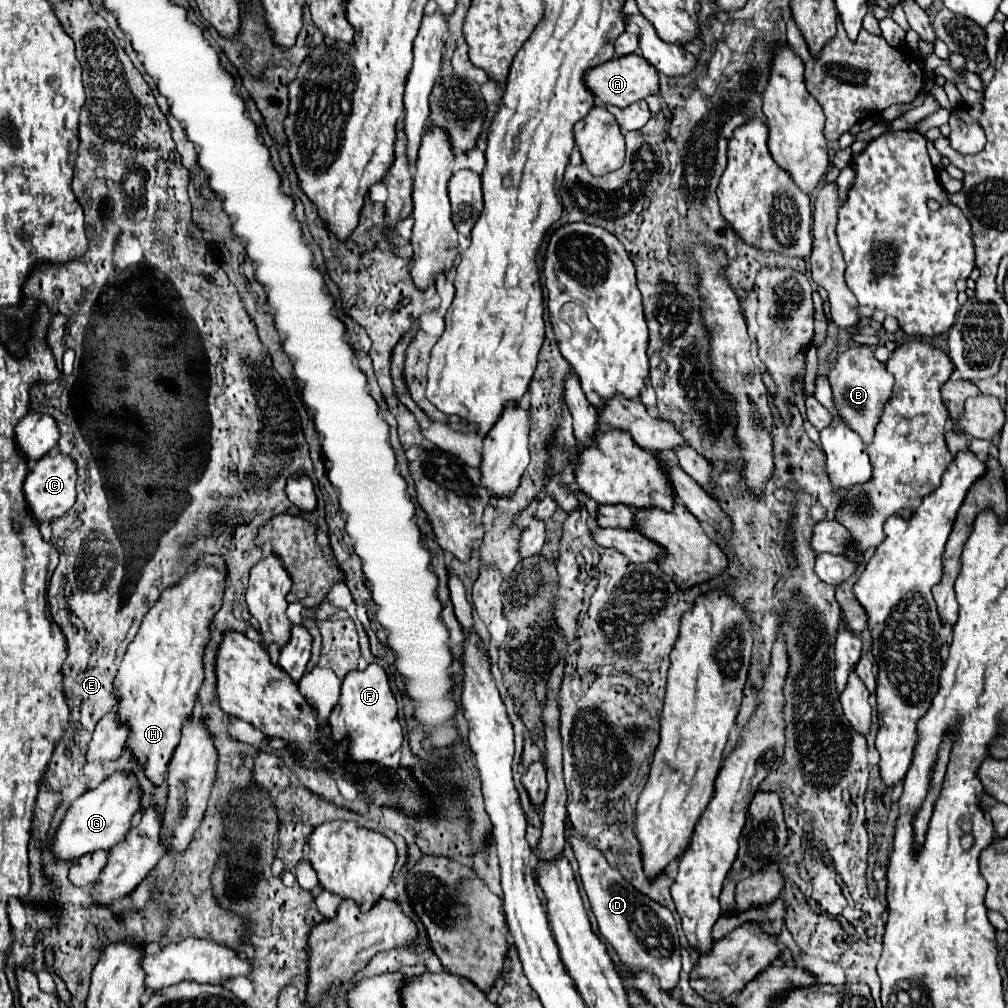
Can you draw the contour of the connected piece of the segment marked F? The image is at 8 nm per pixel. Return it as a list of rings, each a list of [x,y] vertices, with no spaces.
[[[370,663],[364,671],[350,671],[344,677],[342,695],[328,721],[334,743],[346,737],[350,741],[348,755],[358,761],[382,761],[384,757],[394,755],[404,741],[404,729],[398,721],[398,703],[390,689],[388,673],[378,663]]]

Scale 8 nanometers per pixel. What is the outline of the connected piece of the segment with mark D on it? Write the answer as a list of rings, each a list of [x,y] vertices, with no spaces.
[[[574,829],[566,831],[566,835],[570,837],[574,855],[580,863],[578,871],[584,883],[584,891],[590,899],[604,941],[614,947],[616,955],[624,967],[628,967],[628,971],[638,973],[648,969],[658,977],[662,991],[672,991],[680,981],[680,937],[670,909],[636,891],[614,867],[608,865],[604,855],[590,847]]]

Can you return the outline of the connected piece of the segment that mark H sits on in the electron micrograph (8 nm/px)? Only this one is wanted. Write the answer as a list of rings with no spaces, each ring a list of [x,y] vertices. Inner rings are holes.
[[[200,555],[194,565],[188,567],[186,575],[176,585],[168,587],[144,615],[140,631],[130,643],[114,679],[120,699],[120,719],[114,707],[112,713],[98,721],[88,745],[88,761],[116,759],[126,743],[146,769],[148,779],[156,785],[166,779],[168,763],[180,741],[182,721],[192,713],[204,679],[204,649],[210,641],[210,623],[222,607],[226,573],[226,561],[220,555]],[[120,721],[126,721],[130,727]]]

